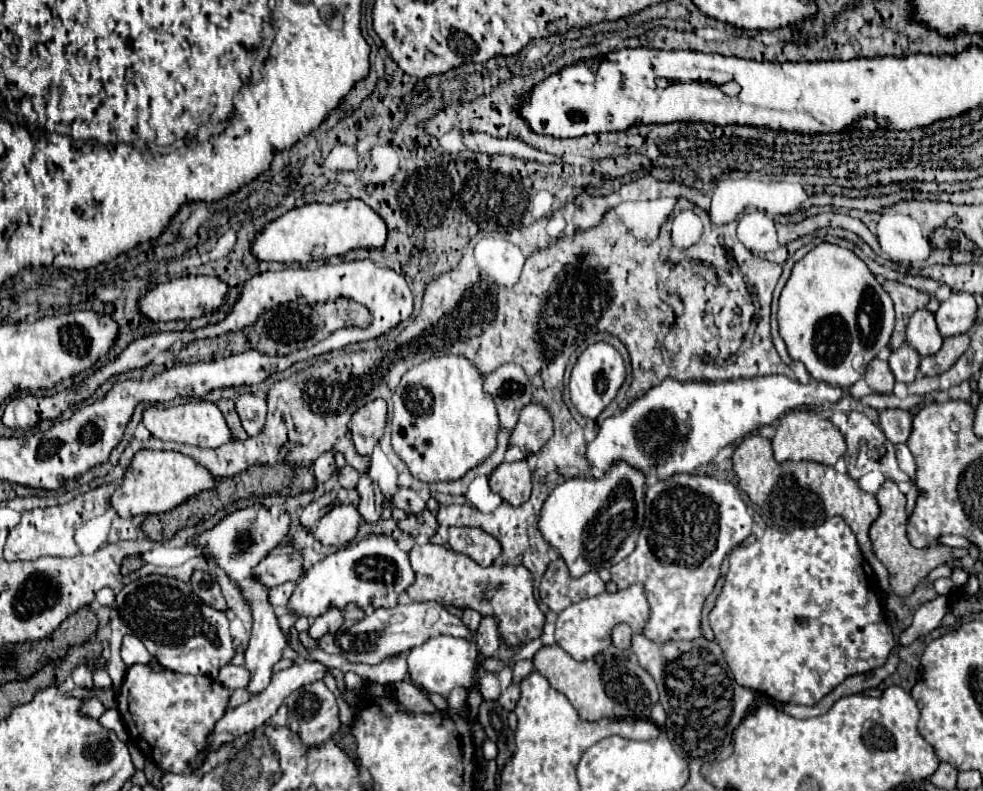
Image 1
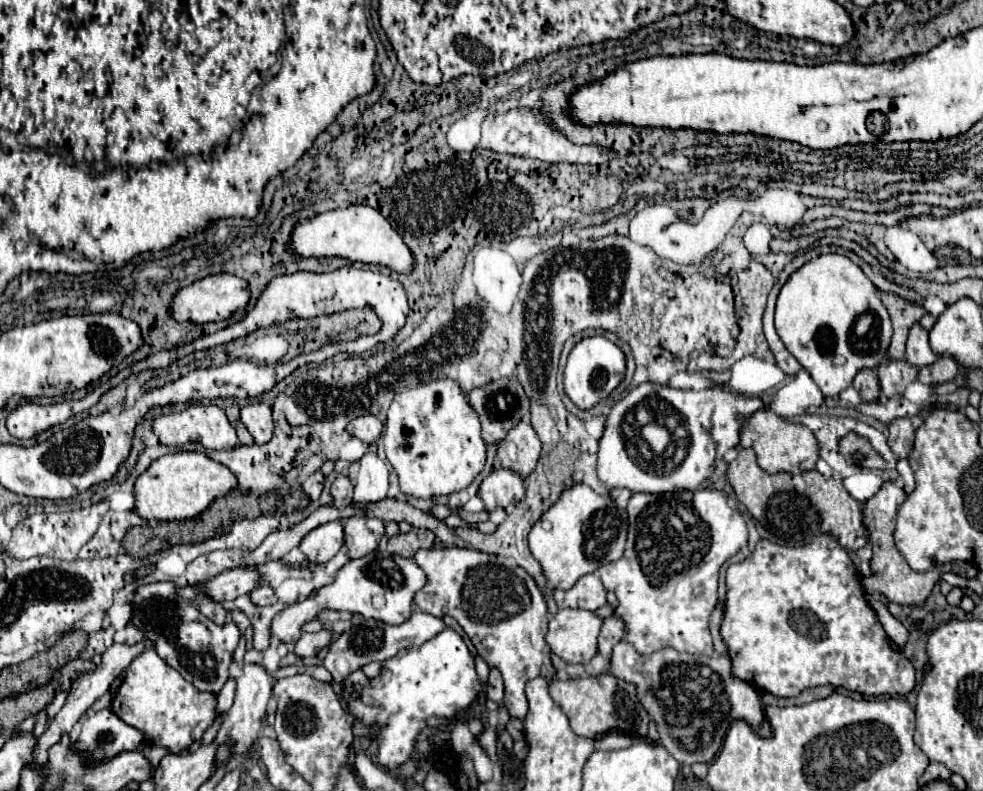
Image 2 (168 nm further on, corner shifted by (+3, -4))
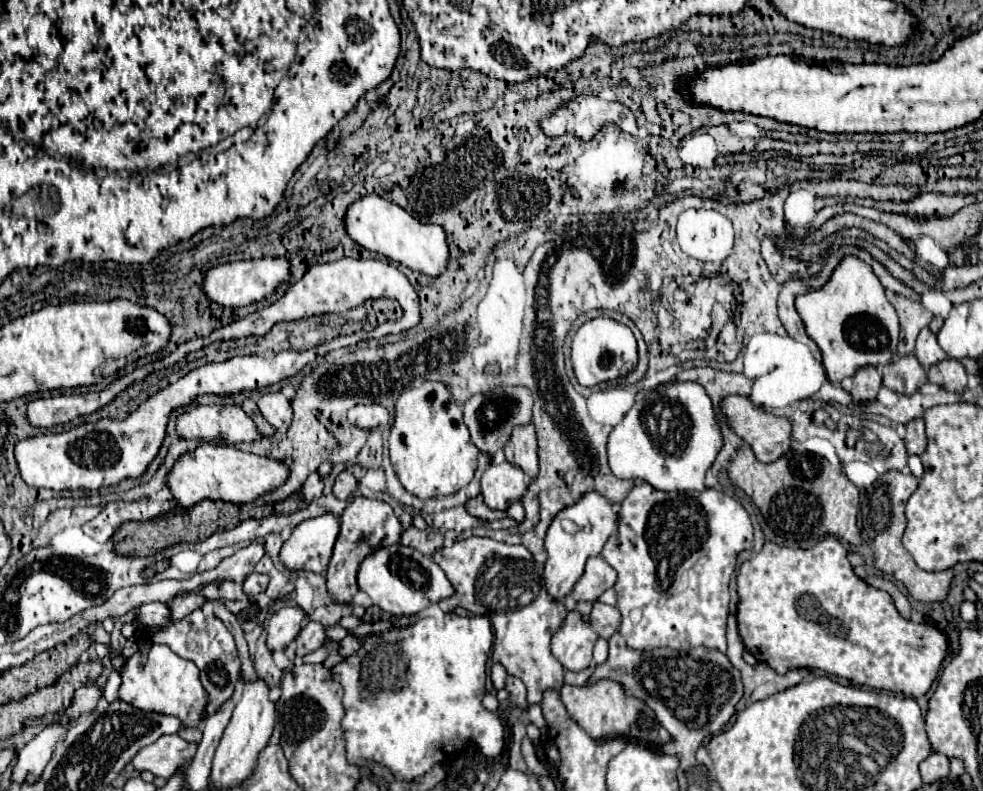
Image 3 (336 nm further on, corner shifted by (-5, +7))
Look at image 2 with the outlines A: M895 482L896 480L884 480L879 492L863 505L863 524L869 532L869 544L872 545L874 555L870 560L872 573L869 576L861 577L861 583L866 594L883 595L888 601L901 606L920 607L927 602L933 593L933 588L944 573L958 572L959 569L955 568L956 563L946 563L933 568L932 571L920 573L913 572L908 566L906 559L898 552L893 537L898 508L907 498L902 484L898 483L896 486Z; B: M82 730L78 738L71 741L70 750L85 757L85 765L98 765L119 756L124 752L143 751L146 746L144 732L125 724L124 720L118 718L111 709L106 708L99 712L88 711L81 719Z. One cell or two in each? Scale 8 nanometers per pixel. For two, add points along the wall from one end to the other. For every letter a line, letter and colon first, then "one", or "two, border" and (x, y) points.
A: one
B: one

